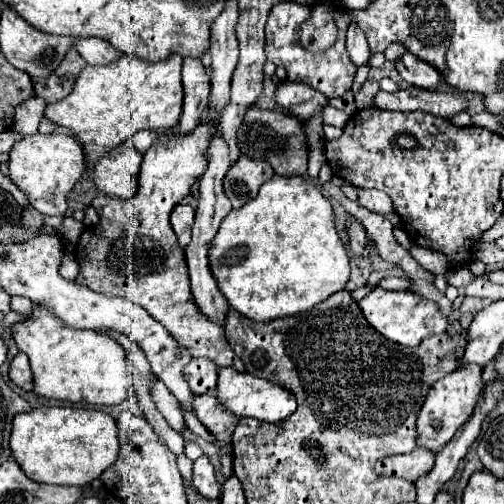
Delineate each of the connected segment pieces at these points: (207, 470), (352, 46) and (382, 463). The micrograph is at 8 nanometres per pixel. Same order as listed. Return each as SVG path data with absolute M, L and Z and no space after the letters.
M201 456L199 460L195 460L191 486L203 498L209 498L209 500L219 500L221 498L221 488L219 488L217 480L215 480L215 470L213 470L207 456Z
M351 22L351 28L347 30L347 50L349 50L351 60L357 66L363 66L371 58L371 50L369 50L367 38L365 38L363 30L355 22Z
M415 448L409 454L399 456L387 456L375 464L375 472L379 476L397 476L409 482L415 482L423 472L429 472L435 462L433 452L427 452L425 448Z

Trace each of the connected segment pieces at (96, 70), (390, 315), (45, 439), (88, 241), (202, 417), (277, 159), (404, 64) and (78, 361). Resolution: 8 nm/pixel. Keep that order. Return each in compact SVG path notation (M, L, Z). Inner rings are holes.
M121 56L115 64L87 66L79 74L73 92L61 102L49 104L45 116L67 130L71 130L85 152L87 174L93 174L93 166L109 150L129 140L139 130L171 130L179 122L179 108L183 106L179 56L161 60L159 64L147 64L145 60Z
M375 288L357 304L371 328L375 328L387 340L397 342L401 346L411 346L411 348L419 346L423 338L433 336L433 334L443 334L447 328L447 318L441 314L435 302L423 300L421 296L415 296L413 292L407 292L407 290L391 292L391 290Z
M37 408L31 412L17 414L13 418L13 430L9 440L13 458L21 464L21 470L33 480L41 484L57 484L57 486L87 486L95 478L107 470L119 454L119 438L115 420L101 410L91 408Z
M205 118L191 136L171 134L163 138L145 152L139 192L133 198L117 200L113 196L97 196L91 202L99 214L99 224L87 226L75 246L75 258L79 262L75 282L93 292L127 298L149 310L191 356L205 356L217 366L233 366L237 372L245 372L243 362L227 344L223 328L215 328L215 324L207 324L199 316L191 300L183 250L169 224L171 210L191 192L191 184L203 172L203 152L207 150L211 132L213 128Z
M195 396L193 398L193 412L199 418L199 422L217 438L219 446L219 458L221 458L221 474L223 478L233 476L233 452L231 452L231 434L235 430L237 418L229 412L223 412L219 408L219 402L215 396Z
M247 108L243 122L237 130L237 146L241 154L251 158L263 158L271 164L275 174L279 176L305 176L307 174L307 158L309 150L305 144L305 132L301 122L283 110L261 110L261 108Z
M405 52L395 60L395 70L405 82L417 88L435 88L443 80L443 76L435 72L435 68L431 68L427 62L419 60L411 52Z
M35 304L29 318L11 328L19 352L25 352L33 370L33 392L63 402L113 406L127 398L129 358L125 350L103 332L73 330L47 306Z

